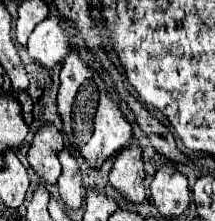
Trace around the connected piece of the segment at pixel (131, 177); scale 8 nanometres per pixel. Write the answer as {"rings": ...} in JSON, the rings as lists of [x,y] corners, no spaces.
{"rings":[[[134,143],[116,155],[112,165],[108,185],[116,189],[124,199],[132,203],[142,203],[144,195],[144,163],[140,157],[140,147]]]}

